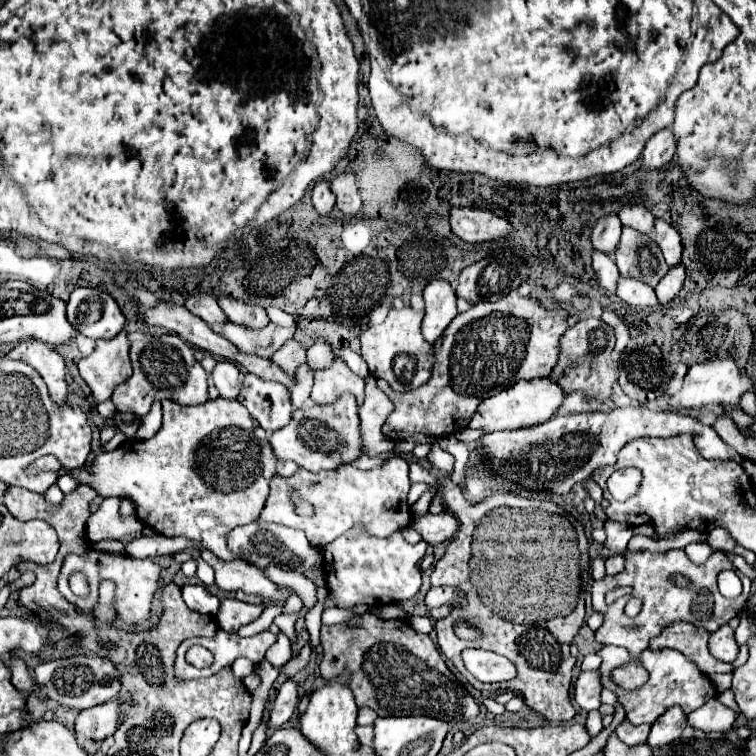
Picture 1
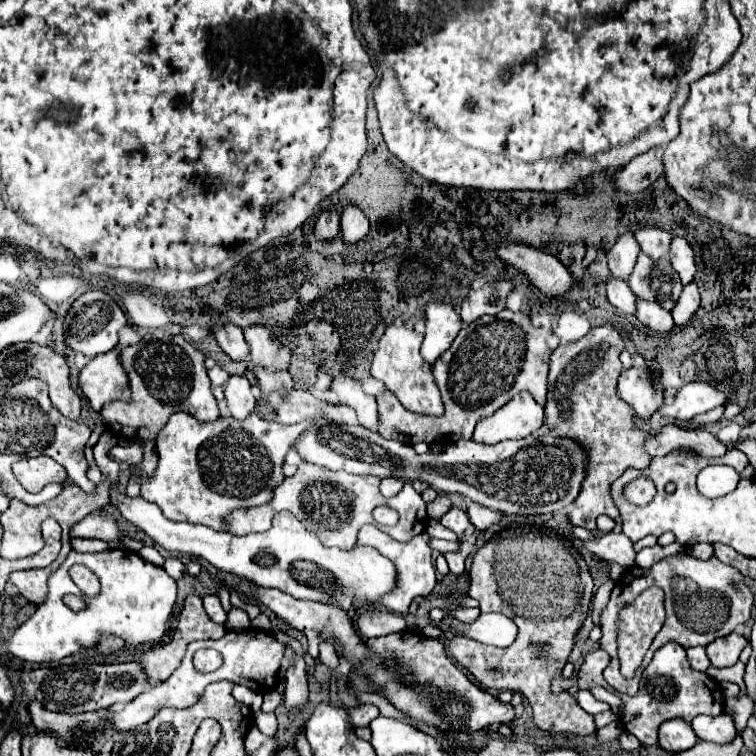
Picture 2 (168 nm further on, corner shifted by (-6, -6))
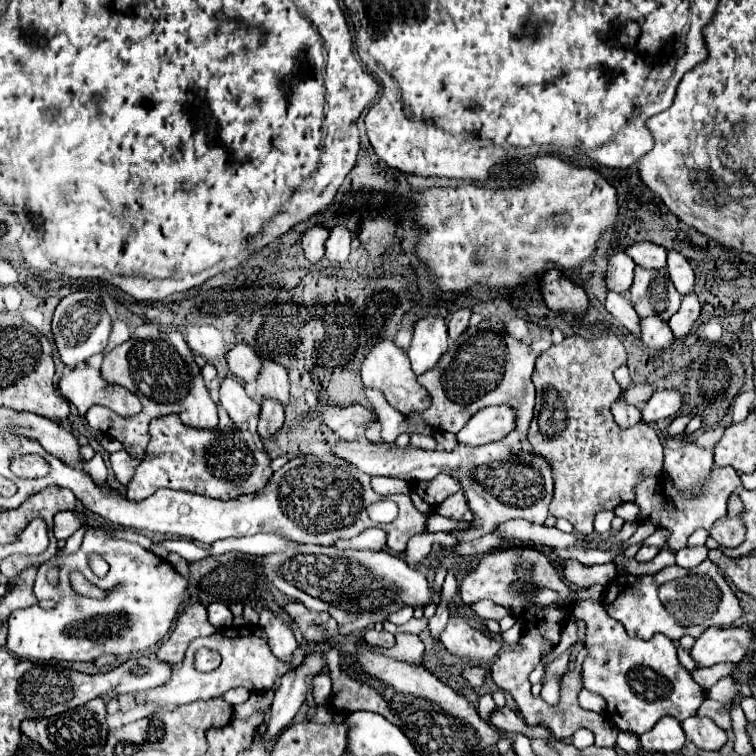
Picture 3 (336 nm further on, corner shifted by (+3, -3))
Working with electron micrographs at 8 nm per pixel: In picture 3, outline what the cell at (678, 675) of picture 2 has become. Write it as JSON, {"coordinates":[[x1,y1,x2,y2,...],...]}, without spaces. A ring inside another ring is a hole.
{"coordinates":[[577,602,571,604,571,620,587,622,587,640,589,650,583,662,583,686,589,692,595,692,605,698,607,714,605,718,619,730,643,734,663,716,673,716,683,722,689,716,695,716,699,704,703,702,703,688,691,678,691,674,679,664,675,644,657,634,651,640,629,638,623,624,611,620,603,612,599,602]]}

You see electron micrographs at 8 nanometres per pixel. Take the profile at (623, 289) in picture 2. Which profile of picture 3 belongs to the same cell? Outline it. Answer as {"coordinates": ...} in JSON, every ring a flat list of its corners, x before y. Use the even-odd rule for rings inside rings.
{"coordinates":[[609,292,607,294,607,302,605,302,605,308,613,314,613,318,625,326,629,332,633,332,635,336,639,336,639,316,637,312,633,310,631,302,621,296,621,294,615,294,615,292]]}

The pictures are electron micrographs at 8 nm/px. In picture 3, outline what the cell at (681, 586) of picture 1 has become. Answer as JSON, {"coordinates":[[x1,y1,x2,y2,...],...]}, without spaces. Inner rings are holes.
{"coordinates":[[705,560,689,570,669,566,653,576,619,574,613,582,609,582,605,592,605,612,611,618,619,620,629,636,637,636,641,640,649,640,655,634,667,634,673,642,677,642,685,634,699,638,705,628,731,626,743,616,737,596,711,560]]}

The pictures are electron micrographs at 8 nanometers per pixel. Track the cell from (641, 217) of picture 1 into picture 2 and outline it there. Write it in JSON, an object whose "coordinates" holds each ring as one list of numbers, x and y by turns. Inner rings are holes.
{"coordinates":[[642,227,634,233,640,249,650,255,652,259,660,259,660,257,666,257,668,255,668,247,670,247,670,239,672,235,662,231,662,229,656,229,656,227]]}

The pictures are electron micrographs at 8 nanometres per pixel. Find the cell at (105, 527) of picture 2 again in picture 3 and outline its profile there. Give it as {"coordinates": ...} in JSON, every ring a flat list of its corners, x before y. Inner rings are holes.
{"coordinates":[[59,512,59,514,55,514,53,534,55,534,57,540,67,540,79,528,81,528,81,520,73,512]]}

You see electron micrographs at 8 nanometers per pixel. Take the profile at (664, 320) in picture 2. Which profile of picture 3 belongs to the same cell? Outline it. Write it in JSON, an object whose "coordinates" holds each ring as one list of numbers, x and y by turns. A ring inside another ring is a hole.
{"coordinates":[[657,316,641,320,641,340,651,350,665,350,673,342,673,332]]}

